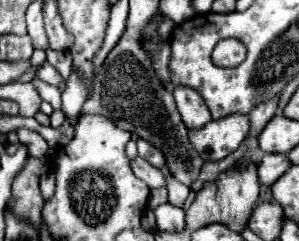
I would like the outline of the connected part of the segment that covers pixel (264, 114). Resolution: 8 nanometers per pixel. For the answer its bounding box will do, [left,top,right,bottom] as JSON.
[250,95,280,135]

